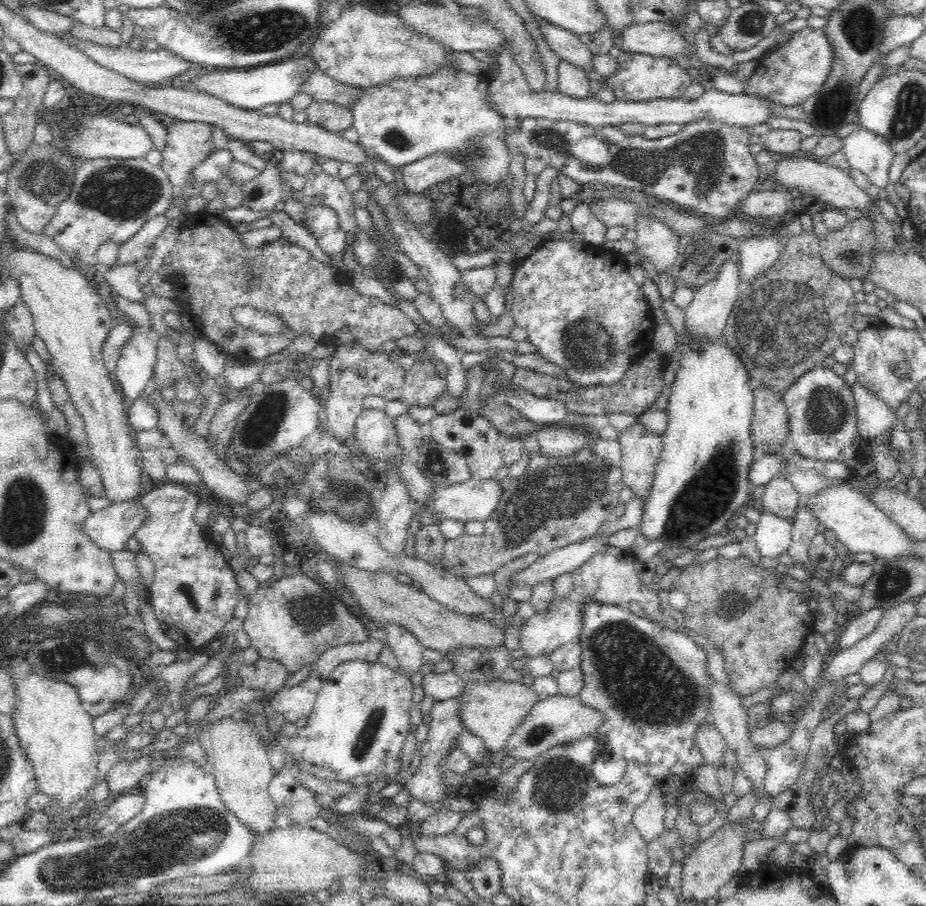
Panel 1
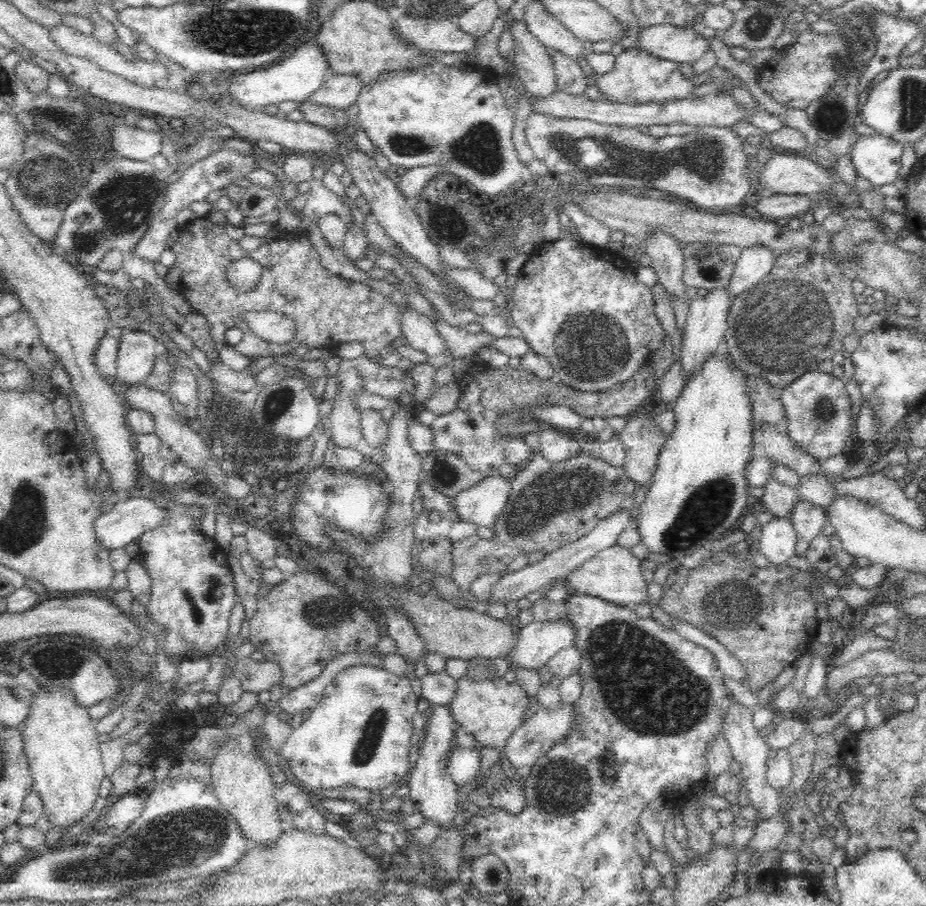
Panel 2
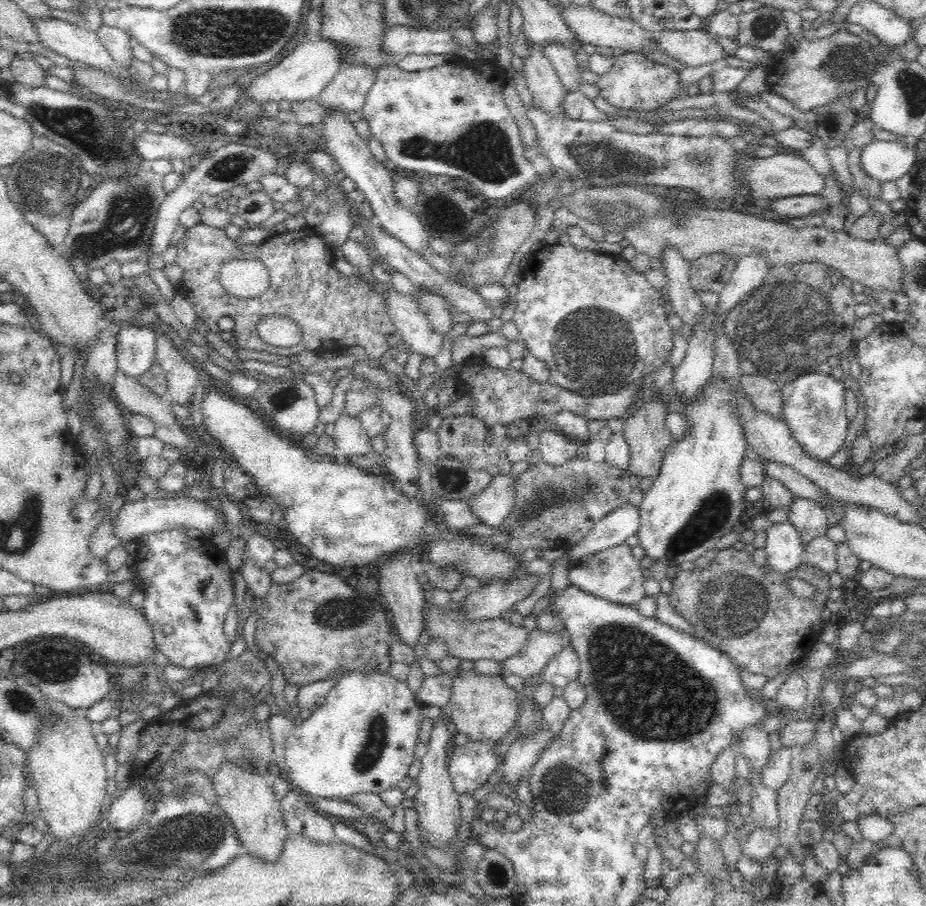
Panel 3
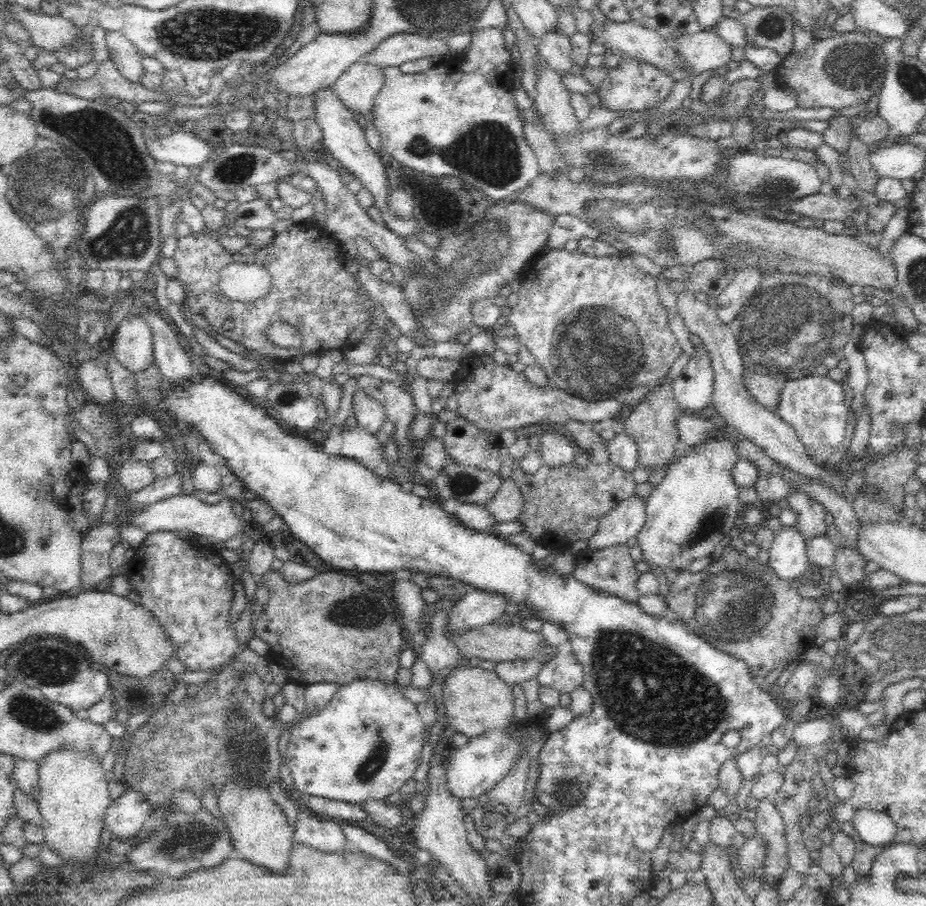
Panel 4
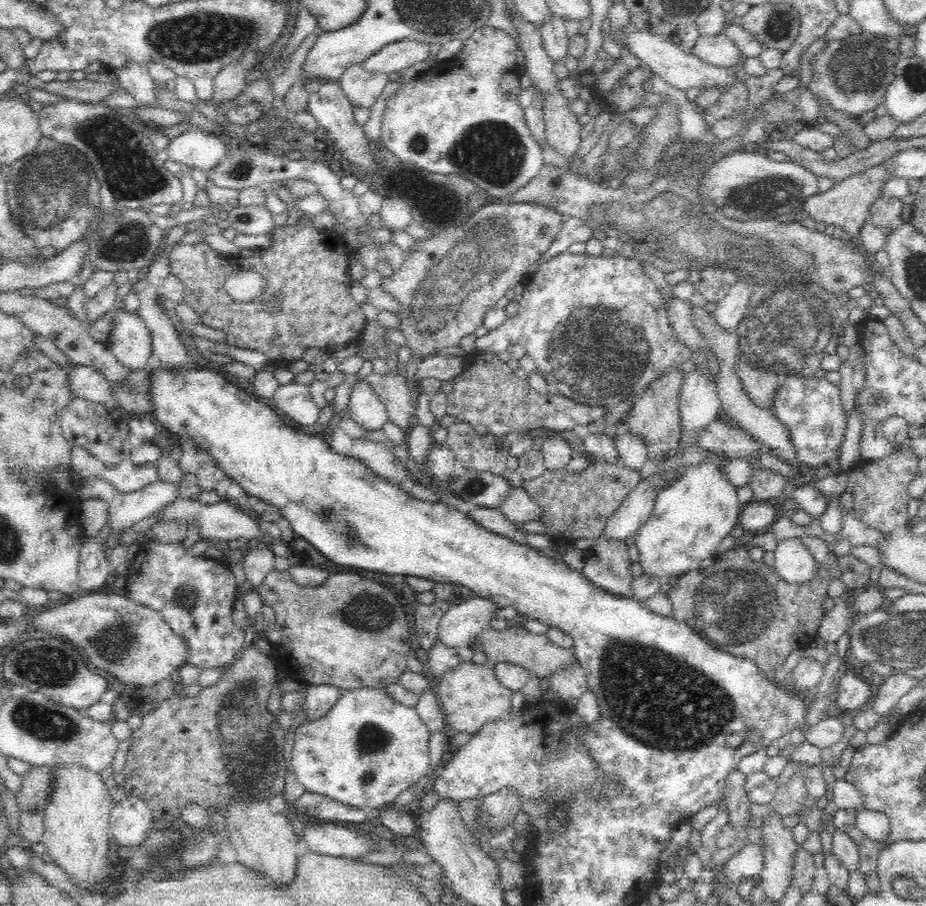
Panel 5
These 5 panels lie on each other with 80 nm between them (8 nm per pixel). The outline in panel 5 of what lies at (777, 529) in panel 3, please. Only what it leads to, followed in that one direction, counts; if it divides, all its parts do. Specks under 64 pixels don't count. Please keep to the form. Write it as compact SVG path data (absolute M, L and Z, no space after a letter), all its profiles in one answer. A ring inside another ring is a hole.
M802 537L795 538L784 538L780 540L776 550L774 550L774 564L773 567L776 569L777 575L786 582L792 584L802 584L804 581L811 581L816 578L817 571L820 571L817 566L818 564L813 560L812 555L808 552Z

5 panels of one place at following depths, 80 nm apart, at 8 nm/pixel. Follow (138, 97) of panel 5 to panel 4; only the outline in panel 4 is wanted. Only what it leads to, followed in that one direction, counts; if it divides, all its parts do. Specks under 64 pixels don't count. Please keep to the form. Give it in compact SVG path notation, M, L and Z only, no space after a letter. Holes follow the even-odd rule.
M106 31L105 36L108 58L116 65L124 78L139 83L139 76L144 68L140 62L141 55L136 52L136 47L120 31Z

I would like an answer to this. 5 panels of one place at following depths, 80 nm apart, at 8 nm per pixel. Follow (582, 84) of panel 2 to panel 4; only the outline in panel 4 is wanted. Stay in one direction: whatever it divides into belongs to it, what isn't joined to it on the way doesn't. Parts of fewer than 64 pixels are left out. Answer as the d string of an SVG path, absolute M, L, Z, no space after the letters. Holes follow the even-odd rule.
M560 28L544 34L544 38L540 38L536 48L541 58L560 76L572 74L574 61L572 61L570 37Z

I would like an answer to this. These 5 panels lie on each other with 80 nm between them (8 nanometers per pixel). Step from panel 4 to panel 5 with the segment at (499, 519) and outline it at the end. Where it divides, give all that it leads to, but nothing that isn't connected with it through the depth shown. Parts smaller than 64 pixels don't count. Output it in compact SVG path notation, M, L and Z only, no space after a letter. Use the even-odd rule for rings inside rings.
M509 486L508 492L495 508L506 520L514 523L525 523L537 520L539 508L537 504L529 498L524 489Z

